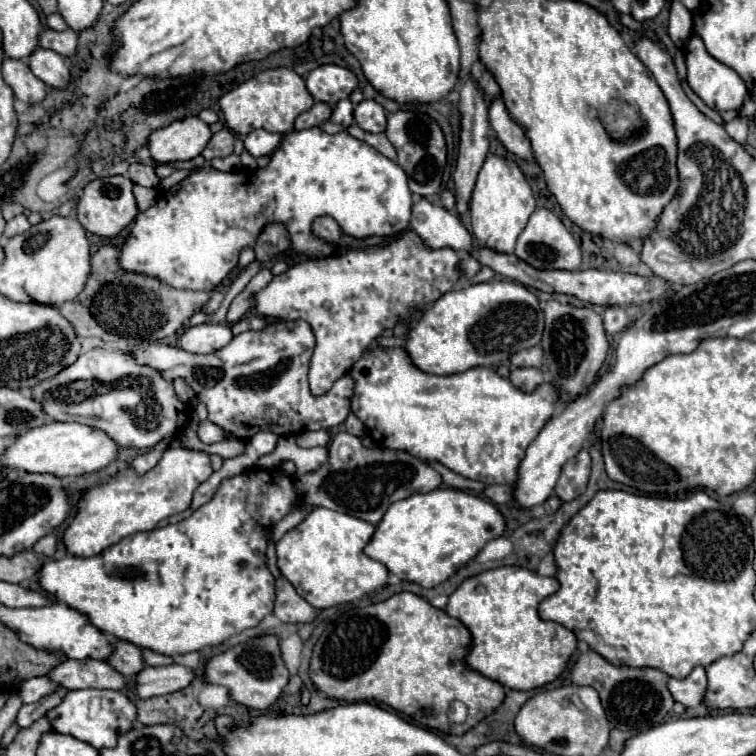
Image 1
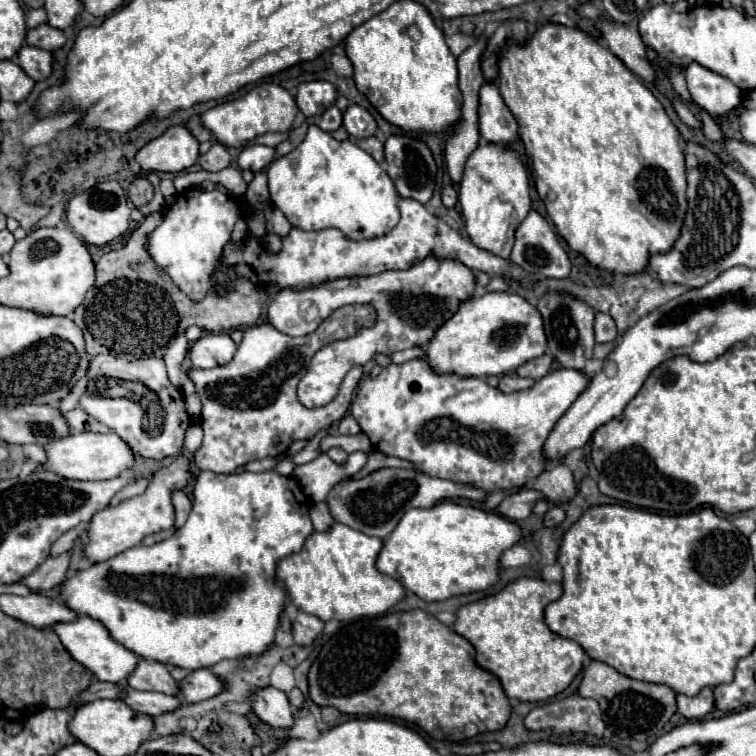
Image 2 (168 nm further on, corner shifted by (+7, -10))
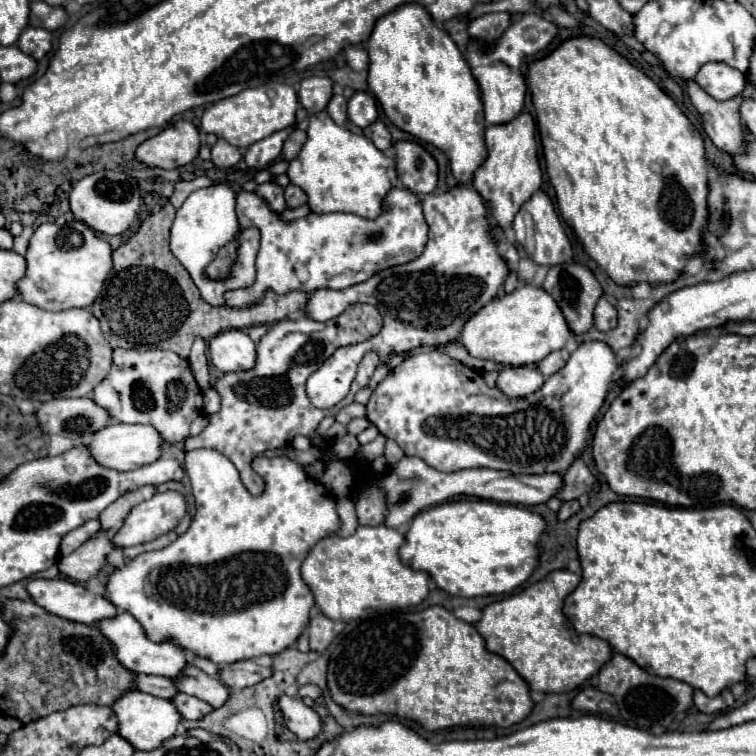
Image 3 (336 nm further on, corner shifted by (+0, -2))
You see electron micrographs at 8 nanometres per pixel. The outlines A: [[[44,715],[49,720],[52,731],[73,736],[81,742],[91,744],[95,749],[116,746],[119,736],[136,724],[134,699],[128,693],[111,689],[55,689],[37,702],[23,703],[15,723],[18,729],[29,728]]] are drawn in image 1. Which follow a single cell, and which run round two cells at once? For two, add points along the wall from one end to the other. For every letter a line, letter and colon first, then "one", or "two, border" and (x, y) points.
A: two, border (67, 690), (62, 699), (43, 714)

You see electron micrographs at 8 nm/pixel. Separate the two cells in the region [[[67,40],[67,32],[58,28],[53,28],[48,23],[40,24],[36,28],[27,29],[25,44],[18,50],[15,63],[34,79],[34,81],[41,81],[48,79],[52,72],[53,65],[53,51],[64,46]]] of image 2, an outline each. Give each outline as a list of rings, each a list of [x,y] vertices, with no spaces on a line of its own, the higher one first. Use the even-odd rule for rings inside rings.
[[[44,23],[36,26],[36,28],[27,29],[25,44],[53,52],[64,46],[66,40],[66,31],[53,28],[48,23]]]
[[[24,44],[16,54],[15,63],[18,63],[18,66],[34,81],[41,81],[48,79],[51,75],[53,53]]]

